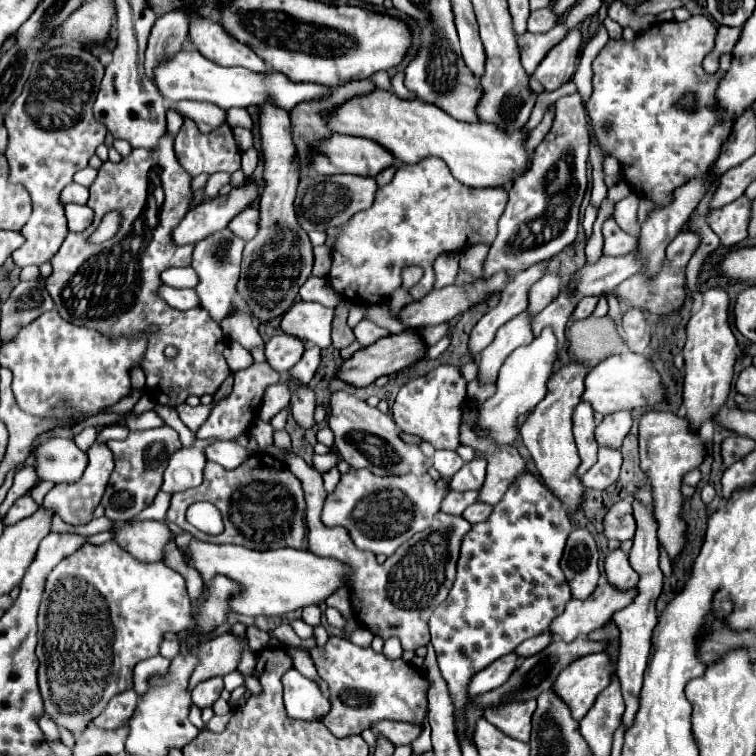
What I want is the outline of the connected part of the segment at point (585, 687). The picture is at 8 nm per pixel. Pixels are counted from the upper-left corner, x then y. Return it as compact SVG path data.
M595 652L573 660L555 678L553 692L569 706L571 716L581 720L595 698L605 686L609 686L613 674L613 662L605 652Z

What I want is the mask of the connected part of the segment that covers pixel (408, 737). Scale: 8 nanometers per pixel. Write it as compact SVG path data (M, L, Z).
M383 720L383 722L373 726L375 734L383 734L395 746L399 746L399 744L411 744L415 738L419 738L421 730L423 730L421 726L407 724L407 722L393 722L393 720Z

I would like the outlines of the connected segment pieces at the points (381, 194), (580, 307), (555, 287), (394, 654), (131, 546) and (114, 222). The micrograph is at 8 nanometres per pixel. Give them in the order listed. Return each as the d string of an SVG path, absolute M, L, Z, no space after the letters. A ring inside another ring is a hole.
M427 158L427 162L419 164L399 164L393 180L379 188L375 194L375 202L369 210L361 210L355 214L347 224L343 224L339 230L333 232L335 244L333 244L331 272L329 272L329 284L343 298L365 298L369 304L379 304L387 300L399 286L401 286L401 270L405 266L421 266L425 270L419 284L415 284L409 294L413 300L421 300L425 294L433 290L435 272L433 262L437 256L445 252L461 252L477 244L487 244L497 236L497 220L501 218L503 210L507 206L507 190L491 190L491 188L471 188L461 184L453 178L447 164L443 164L439 158Z
M585 296L585 298L581 298L581 300L575 304L573 318L575 318L575 320L583 320L583 318L591 316L591 310L595 310L595 304L597 304L597 296Z
M545 274L539 282L535 282L527 294L529 306L527 306L527 314L539 314L549 302L553 302L559 296L559 286L561 286L561 278L555 274Z
M389 638L389 640L385 640L383 654L385 654L389 660L397 660L397 658L401 658L401 654L403 654L401 642L399 642L397 638Z
M125 522L113 530L117 542L141 562L159 562L165 558L165 546L175 534L163 522Z
M107 214L107 218L103 218L99 228L91 236L91 242L105 242L107 238L111 238L111 234L115 234L115 230L119 230L119 214Z

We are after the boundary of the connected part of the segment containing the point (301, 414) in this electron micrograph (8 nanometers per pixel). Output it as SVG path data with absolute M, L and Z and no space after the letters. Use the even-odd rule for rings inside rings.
M289 380L289 386L295 388L293 396L291 396L291 412L293 412L293 418L297 420L299 426L303 428L311 428L315 422L313 422L313 412L315 412L315 392L305 386L305 384L297 384L295 380Z

